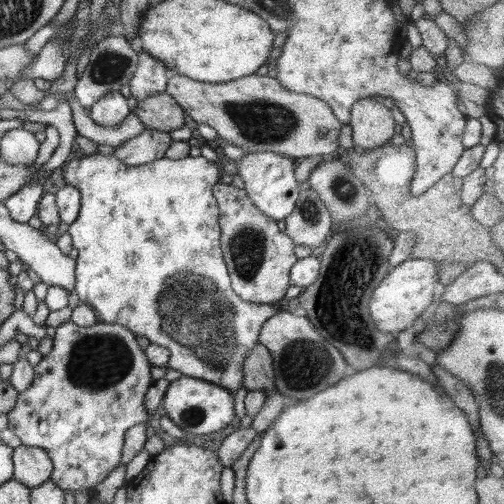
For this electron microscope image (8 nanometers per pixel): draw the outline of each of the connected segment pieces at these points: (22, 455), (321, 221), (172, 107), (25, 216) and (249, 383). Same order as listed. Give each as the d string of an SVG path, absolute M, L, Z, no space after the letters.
M24 444L13 449L13 466L13 480L31 489L47 482L53 472L53 462L45 450Z
M303 185L302 191L296 201L294 210L285 218L285 233L296 245L309 246L312 249L326 240L326 236L335 228L334 220L326 205L321 201L317 192Z
M166 91L138 100L136 106L137 119L146 129L169 133L185 125L184 109Z
M34 181L10 198L4 199L2 203L16 222L27 223L34 214L37 214L37 208L44 193L43 182Z
M256 343L256 347L250 351L248 359L242 367L244 372L243 387L247 390L263 390L267 395L275 392L274 368L269 351Z

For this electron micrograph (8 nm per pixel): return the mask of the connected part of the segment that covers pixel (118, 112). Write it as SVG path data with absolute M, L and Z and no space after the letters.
M120 90L110 91L90 108L90 118L100 126L118 126L131 111Z

